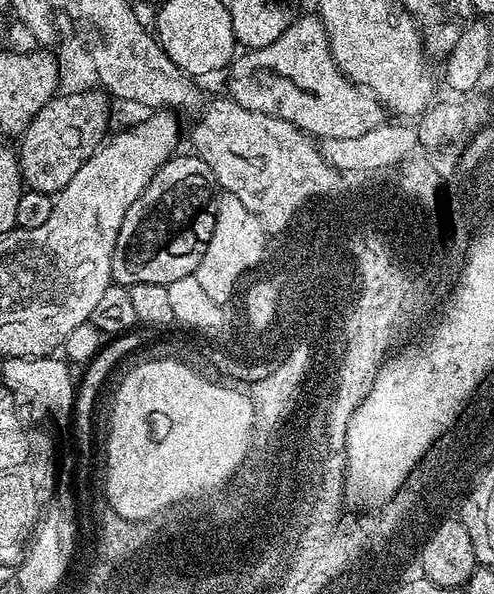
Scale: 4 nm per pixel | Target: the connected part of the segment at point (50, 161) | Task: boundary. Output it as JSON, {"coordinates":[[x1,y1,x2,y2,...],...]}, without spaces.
{"coordinates":[[90,88,76,94,62,94,45,103,41,112,31,118,21,135,17,153,19,167,27,190,36,190,52,196,73,180,73,172,89,160,108,137,107,125,111,122,112,99,102,89]]}

